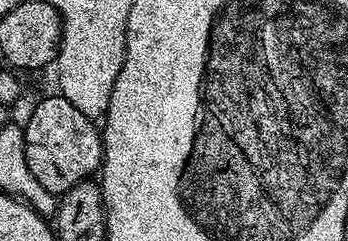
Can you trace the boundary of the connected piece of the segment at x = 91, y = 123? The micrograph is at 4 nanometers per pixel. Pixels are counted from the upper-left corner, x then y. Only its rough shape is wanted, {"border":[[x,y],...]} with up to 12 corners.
{"border":[[52,93],[23,127],[23,159],[62,197],[103,166],[96,120]]}

